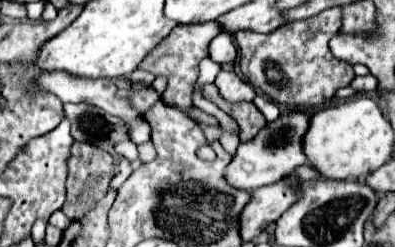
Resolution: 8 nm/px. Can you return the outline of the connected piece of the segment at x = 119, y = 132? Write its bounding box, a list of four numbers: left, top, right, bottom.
[64,104,128,154]

